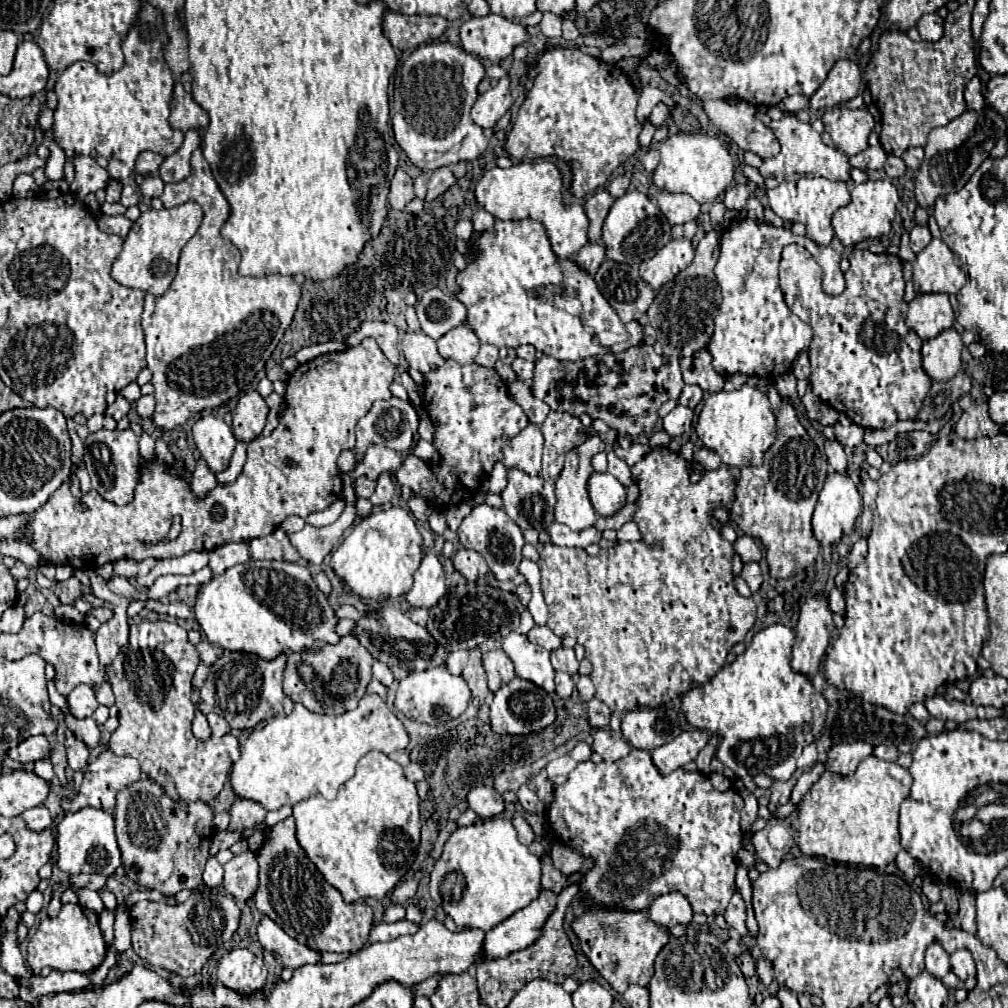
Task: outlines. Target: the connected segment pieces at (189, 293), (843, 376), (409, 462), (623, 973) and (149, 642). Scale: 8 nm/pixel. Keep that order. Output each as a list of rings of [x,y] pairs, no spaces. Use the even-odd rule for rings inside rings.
[[[201,148],[191,156],[191,174],[189,178],[177,184],[165,184],[165,192],[159,196],[163,206],[179,206],[183,202],[197,202],[203,208],[203,222],[197,234],[185,244],[177,276],[163,296],[145,296],[143,312],[143,330],[147,342],[147,368],[153,372],[151,384],[155,386],[157,408],[153,414],[153,424],[163,430],[175,430],[183,426],[189,418],[203,410],[217,410],[235,398],[245,386],[251,384],[255,374],[263,370],[267,358],[279,344],[281,336],[289,328],[293,314],[297,310],[301,286],[291,276],[269,274],[263,278],[243,278],[237,274],[239,250],[225,238],[221,238],[221,226],[229,218],[229,202],[221,194],[217,182],[213,180],[211,168],[203,158]]]
[[[789,244],[779,264],[779,284],[791,312],[815,332],[809,346],[813,394],[863,428],[889,428],[897,420],[915,418],[931,388],[921,366],[923,342],[905,324],[901,260],[855,248],[849,262],[843,294],[829,296],[821,288],[823,272],[813,256],[803,246]]]
[[[445,360],[441,368],[425,374],[423,404],[435,426],[433,446],[441,460],[431,464],[409,454],[403,460],[403,468],[393,476],[405,502],[417,494],[439,510],[445,510],[469,502],[475,496],[483,478],[493,470],[495,462],[503,458],[503,444],[515,438],[529,420],[521,406],[511,400],[507,384],[501,380],[497,370],[475,362],[461,366],[455,360]]]
[[[591,908],[591,912],[585,910],[585,914],[573,922],[573,932],[577,934],[581,950],[587,954],[591,964],[619,994],[623,994],[629,984],[649,984],[653,976],[655,956],[669,940],[669,934],[659,930],[645,914],[607,908]]]
[[[157,620],[157,622],[141,622],[133,624],[129,632],[129,642],[121,648],[119,656],[107,668],[109,682],[115,692],[115,706],[119,708],[119,728],[109,738],[109,748],[117,756],[131,756],[139,762],[141,772],[155,780],[167,796],[179,802],[211,802],[223,790],[227,782],[229,770],[239,758],[239,742],[231,733],[222,737],[211,736],[205,742],[199,742],[191,732],[191,720],[195,714],[195,706],[191,702],[191,678],[199,666],[199,654],[193,644],[187,640],[187,630],[181,628],[177,622]],[[175,686],[175,710],[161,710],[169,690]]]

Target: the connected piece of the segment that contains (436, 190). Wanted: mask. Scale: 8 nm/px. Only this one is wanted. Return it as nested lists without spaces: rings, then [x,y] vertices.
[[[437,168],[431,172],[431,180],[427,184],[427,202],[435,200],[437,196],[441,196],[445,190],[449,190],[453,184],[457,182],[457,178],[451,174],[449,168]]]

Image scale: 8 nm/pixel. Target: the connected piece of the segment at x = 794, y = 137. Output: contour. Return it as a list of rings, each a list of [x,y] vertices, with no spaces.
[[[785,116],[781,120],[773,120],[769,124],[769,128],[775,132],[779,144],[781,144],[781,152],[769,160],[763,160],[763,164],[759,166],[759,172],[769,178],[769,176],[787,176],[787,178],[801,178],[801,176],[823,176],[829,180],[841,180],[841,182],[849,182],[851,180],[851,164],[849,158],[839,152],[833,146],[825,146],[819,132],[815,132],[811,128],[811,124],[803,124],[799,122],[795,116]]]

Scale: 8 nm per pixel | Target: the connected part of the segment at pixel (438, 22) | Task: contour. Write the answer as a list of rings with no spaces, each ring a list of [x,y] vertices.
[[[385,12],[383,34],[397,50],[415,50],[419,44],[435,42],[447,28],[441,16],[403,16],[399,12]]]

